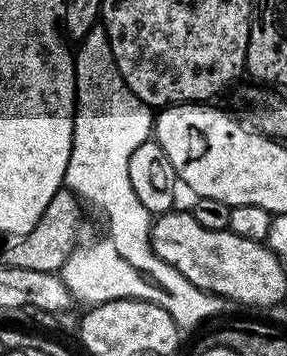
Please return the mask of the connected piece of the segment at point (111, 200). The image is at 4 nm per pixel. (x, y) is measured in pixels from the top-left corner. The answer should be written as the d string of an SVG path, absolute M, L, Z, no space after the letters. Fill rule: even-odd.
M102 24L92 27L89 35L78 42L73 53L75 62L75 126L67 164L66 188L84 206L92 205L107 216L107 234L92 245L76 247L63 264L61 276L72 298L83 307L109 303L113 299L141 299L165 307L169 315L187 331L207 321L222 305L224 298L193 287L181 271L157 259L151 249L153 214L137 199L129 183L129 159L141 143L153 133L153 109L146 105L125 83L117 71L113 51Z

